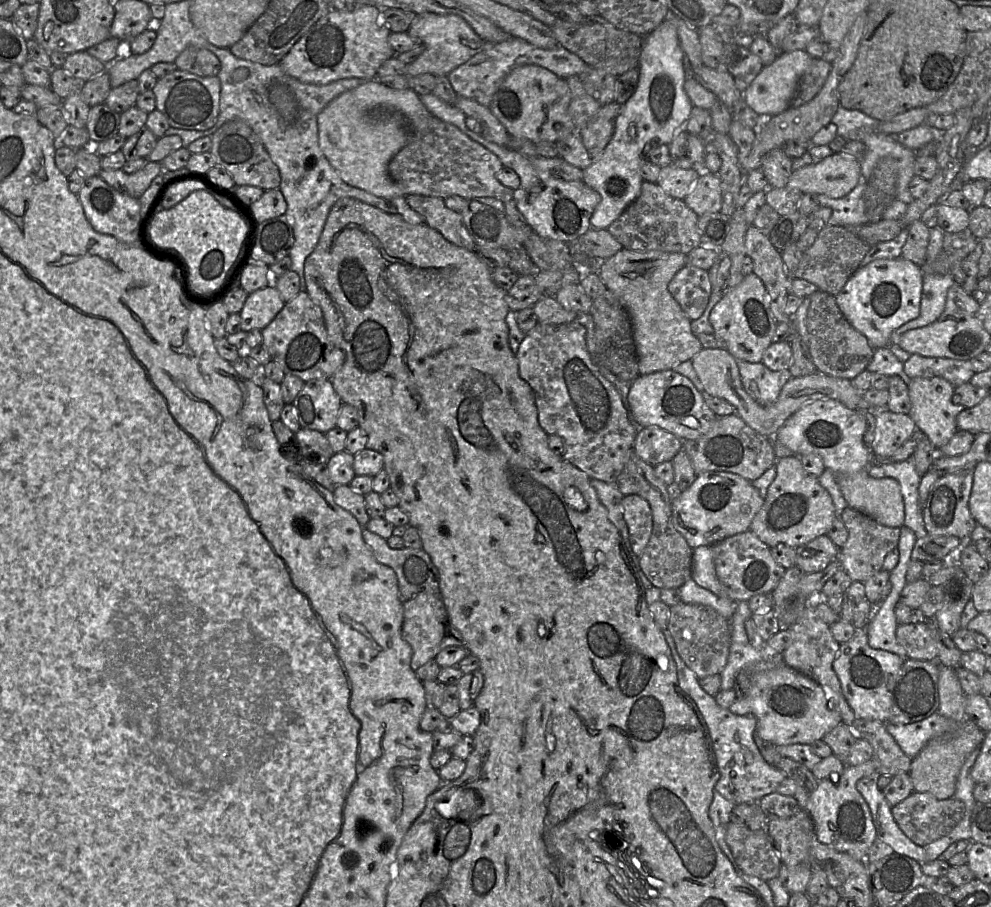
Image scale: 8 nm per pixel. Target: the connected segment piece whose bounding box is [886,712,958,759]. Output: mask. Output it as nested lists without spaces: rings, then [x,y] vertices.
[[[938,712],[911,724],[886,723],[887,731],[893,736],[903,752],[913,759],[932,739],[955,731],[958,724]]]

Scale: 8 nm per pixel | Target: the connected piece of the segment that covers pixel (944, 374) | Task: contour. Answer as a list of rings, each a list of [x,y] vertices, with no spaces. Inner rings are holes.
[[[912,354],[904,363],[904,371],[910,378],[940,377],[954,387],[969,382],[975,374],[970,360],[924,357],[917,354]]]

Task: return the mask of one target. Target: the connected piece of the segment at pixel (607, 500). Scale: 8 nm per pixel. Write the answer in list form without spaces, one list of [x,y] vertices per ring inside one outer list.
[[[590,479],[590,484],[595,489],[600,502],[606,507],[608,519],[618,529],[623,543],[628,549],[631,548],[629,543],[628,528],[622,514],[621,502],[624,495],[619,490],[617,483],[606,483],[596,479]]]

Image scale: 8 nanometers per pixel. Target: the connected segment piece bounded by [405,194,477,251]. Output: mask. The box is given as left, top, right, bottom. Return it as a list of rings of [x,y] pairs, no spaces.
[[[416,194],[406,195],[405,198],[408,205],[424,218],[424,223],[437,230],[446,240],[456,246],[465,248],[466,250],[476,251],[477,245],[466,229],[461,214],[449,209],[445,205],[444,199],[440,197],[422,196]]]

